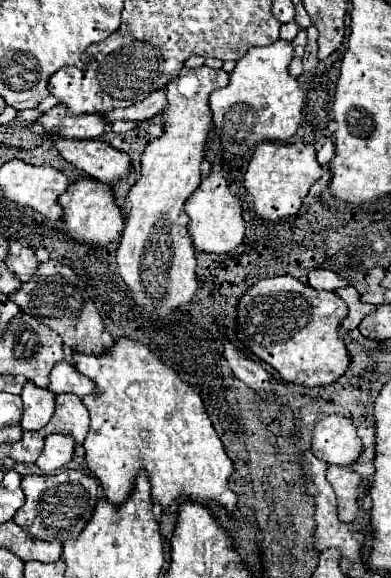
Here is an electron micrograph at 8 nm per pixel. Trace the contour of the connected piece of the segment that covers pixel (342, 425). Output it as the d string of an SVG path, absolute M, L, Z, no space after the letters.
M341 414L327 416L313 428L311 452L327 464L349 466L359 458L361 448L363 442L355 432L355 424Z

